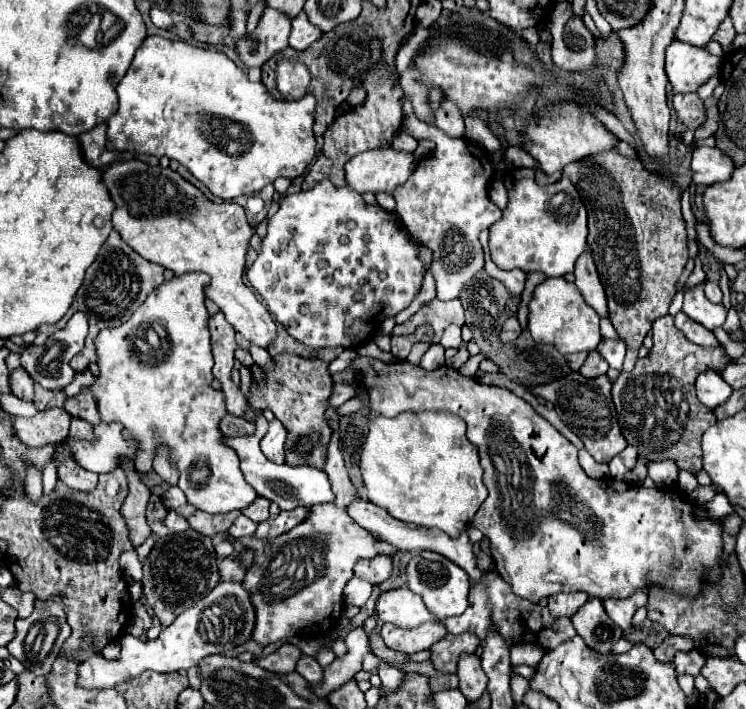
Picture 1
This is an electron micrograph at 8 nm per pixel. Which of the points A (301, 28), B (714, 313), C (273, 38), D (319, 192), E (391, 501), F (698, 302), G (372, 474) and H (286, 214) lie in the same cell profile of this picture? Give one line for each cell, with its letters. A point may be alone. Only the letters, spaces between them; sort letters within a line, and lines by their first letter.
A
B F
C
D H
E G

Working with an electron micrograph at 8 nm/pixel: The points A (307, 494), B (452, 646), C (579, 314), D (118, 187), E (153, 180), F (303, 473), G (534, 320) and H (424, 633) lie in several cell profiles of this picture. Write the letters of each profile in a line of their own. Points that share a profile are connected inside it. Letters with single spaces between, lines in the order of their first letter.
A F
B
C G
D E
H

